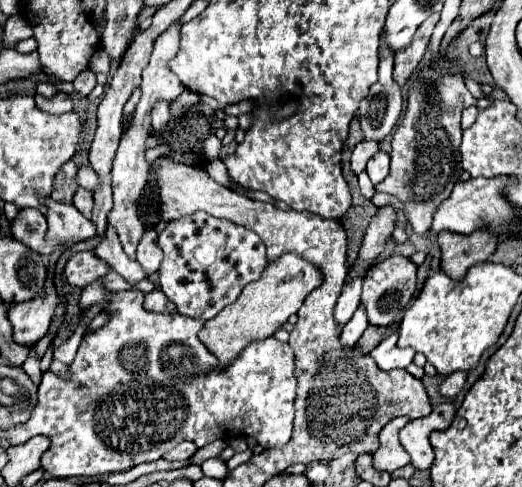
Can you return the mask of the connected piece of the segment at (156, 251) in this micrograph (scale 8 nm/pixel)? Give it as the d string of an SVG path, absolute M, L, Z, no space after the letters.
M146 230L138 250L136 250L136 260L140 262L140 266L144 268L146 274L152 274L158 270L160 262L162 262L162 250L158 248L158 232L156 230Z

